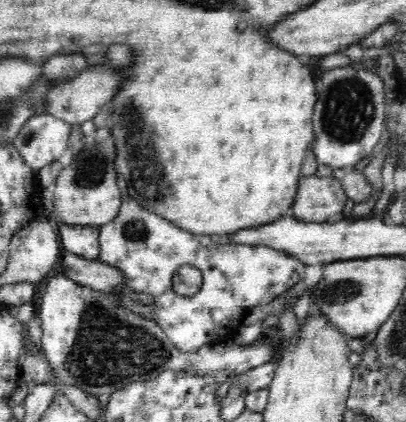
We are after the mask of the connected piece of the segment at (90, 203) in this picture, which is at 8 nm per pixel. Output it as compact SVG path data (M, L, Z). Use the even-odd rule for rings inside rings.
M114 141L104 143L86 143L86 147L72 159L68 167L64 167L58 175L56 189L50 193L54 197L56 221L68 225L84 225L84 227L102 227L114 221L122 207L122 197L118 189L118 169L116 169L116 145Z

